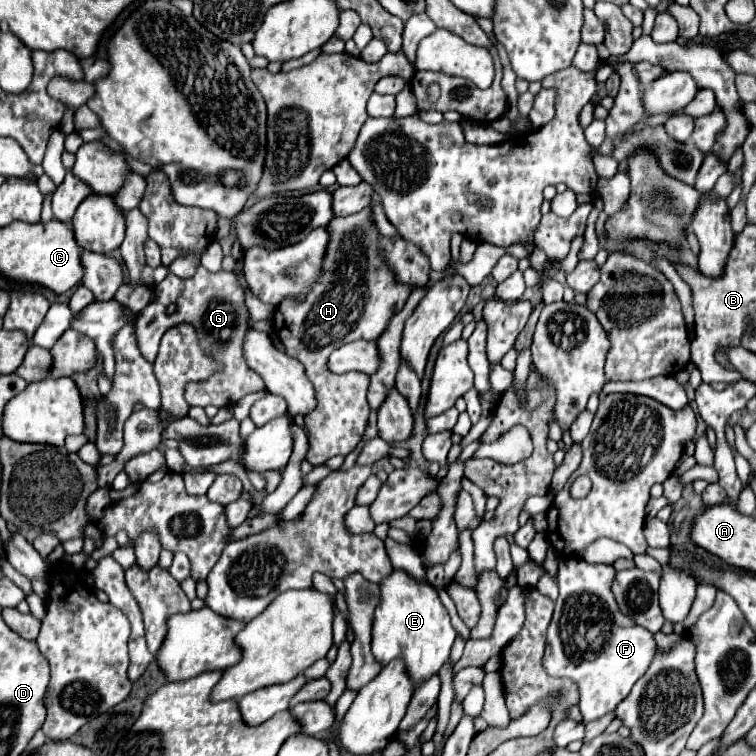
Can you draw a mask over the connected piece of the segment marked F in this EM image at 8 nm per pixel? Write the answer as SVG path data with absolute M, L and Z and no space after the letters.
M560 558L558 564L560 596L548 626L542 666L546 674L568 676L578 684L584 724L614 710L646 674L656 654L654 634L620 612L612 594L614 574L612 564L590 564L578 558Z

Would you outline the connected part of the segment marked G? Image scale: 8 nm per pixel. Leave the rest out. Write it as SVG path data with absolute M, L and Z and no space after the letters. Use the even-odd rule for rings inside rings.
M168 272L168 276L154 286L152 302L138 314L136 322L136 334L138 334L138 346L142 356L148 362L156 360L160 338L166 331L175 325L187 322L192 324L200 336L202 350L212 356L216 362L222 364L222 370L214 372L204 382L190 382L185 387L186 402L190 406L202 406L214 404L218 408L234 406L240 398L252 392L260 392L264 388L262 378L246 364L242 344L244 336L250 324L250 314L244 302L244 290L232 272L196 272L196 276L184 280ZM176 304L176 312L168 314L168 306Z

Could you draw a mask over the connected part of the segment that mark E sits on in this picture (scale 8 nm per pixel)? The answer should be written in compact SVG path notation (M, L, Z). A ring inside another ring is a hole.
M394 568L380 580L378 586L380 604L376 606L372 620L372 654L382 666L402 656L412 682L418 686L432 674L438 674L450 656L450 648L456 638L456 630L450 624L450 614L444 608L438 590L428 580L418 580L404 570Z

